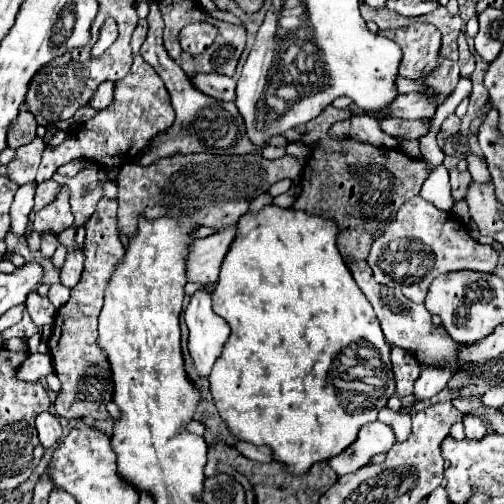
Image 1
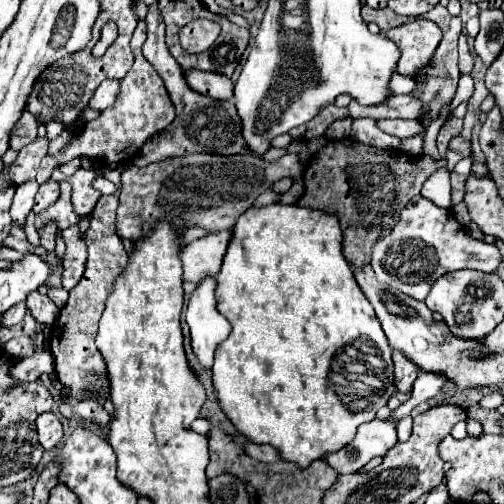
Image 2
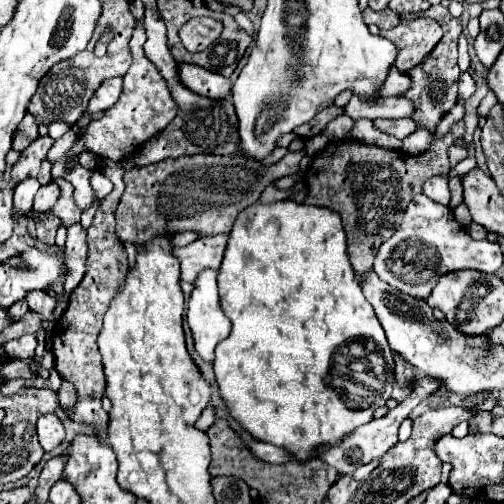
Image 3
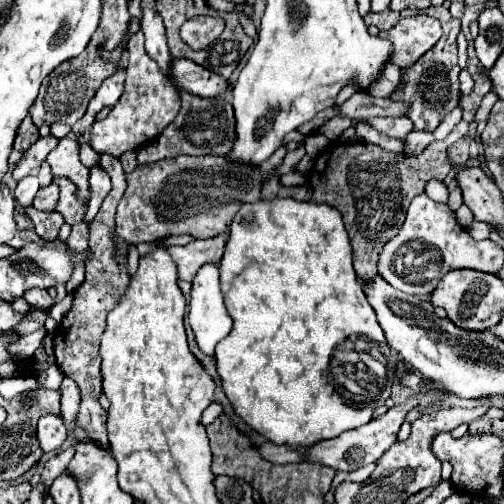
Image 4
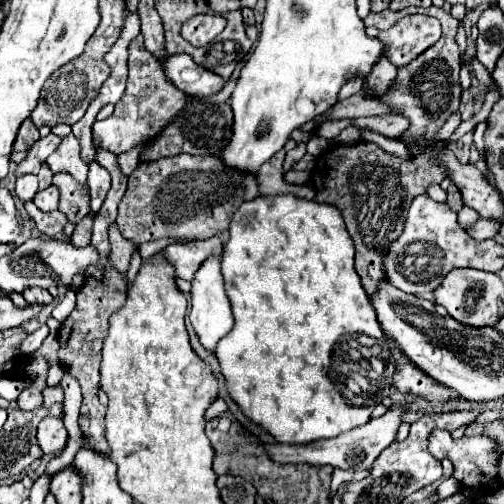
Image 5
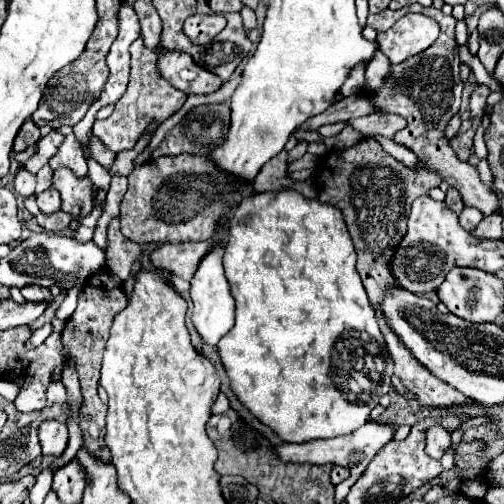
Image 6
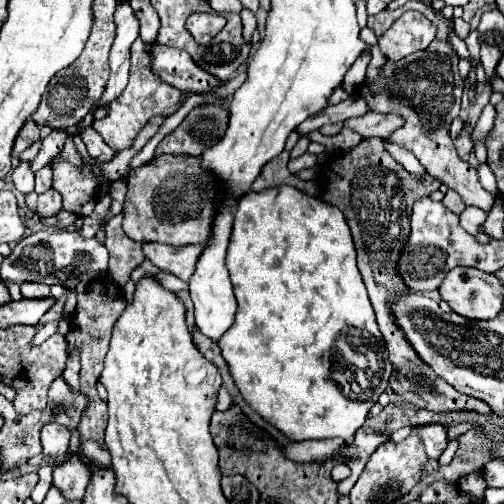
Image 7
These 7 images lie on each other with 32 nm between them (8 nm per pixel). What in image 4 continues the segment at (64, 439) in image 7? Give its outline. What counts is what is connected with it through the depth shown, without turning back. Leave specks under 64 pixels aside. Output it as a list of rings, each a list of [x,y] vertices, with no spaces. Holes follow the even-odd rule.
[[[48,414],[38,420],[38,442],[44,452],[52,452],[66,440],[66,426],[60,416]]]

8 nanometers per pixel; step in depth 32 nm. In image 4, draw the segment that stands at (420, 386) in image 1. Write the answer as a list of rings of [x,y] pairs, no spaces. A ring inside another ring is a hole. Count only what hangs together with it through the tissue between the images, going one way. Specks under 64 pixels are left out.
[[[418,394],[410,396],[402,406],[394,406],[390,408],[384,416],[380,418],[372,418],[368,424],[356,428],[356,430],[350,430],[350,432],[344,432],[342,436],[334,438],[334,440],[324,440],[324,442],[318,442],[316,446],[308,448],[308,450],[290,450],[286,446],[276,446],[276,444],[270,444],[270,442],[264,442],[264,444],[254,444],[256,450],[260,452],[260,456],[264,456],[264,460],[272,462],[272,464],[288,464],[288,462],[302,462],[302,460],[312,460],[312,462],[322,462],[326,466],[332,466],[336,470],[342,470],[342,472],[352,472],[360,466],[366,466],[370,462],[376,462],[394,442],[396,442],[396,434],[400,430],[400,424],[404,422],[406,414],[418,404]]]

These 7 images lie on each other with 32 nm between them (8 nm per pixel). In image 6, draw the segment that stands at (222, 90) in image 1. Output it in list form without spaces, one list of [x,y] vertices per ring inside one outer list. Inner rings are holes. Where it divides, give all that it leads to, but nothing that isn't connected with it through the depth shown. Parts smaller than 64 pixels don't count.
[[[160,48],[158,70],[174,88],[182,90],[184,94],[212,94],[224,84],[216,74],[200,68],[184,52],[170,52]]]

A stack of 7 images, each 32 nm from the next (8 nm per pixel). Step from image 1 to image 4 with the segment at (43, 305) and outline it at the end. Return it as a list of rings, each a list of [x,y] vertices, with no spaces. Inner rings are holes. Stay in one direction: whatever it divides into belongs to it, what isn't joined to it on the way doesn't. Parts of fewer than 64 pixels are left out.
[[[28,290],[28,294],[24,294],[24,300],[30,304],[30,308],[44,312],[50,312],[54,306],[54,298],[48,294],[48,290]]]

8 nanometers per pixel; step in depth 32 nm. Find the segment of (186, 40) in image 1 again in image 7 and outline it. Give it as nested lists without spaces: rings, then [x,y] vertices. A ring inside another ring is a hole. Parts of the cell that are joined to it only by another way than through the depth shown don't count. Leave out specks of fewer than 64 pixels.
[[[192,14],[188,24],[190,36],[194,36],[196,44],[208,44],[220,30],[222,30],[222,16],[220,14]]]

